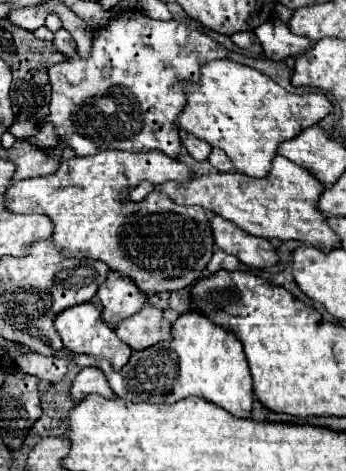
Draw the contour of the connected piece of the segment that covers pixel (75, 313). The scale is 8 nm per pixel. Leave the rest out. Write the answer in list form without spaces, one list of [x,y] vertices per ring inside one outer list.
[[[82,302],[82,306],[64,310],[62,314],[58,314],[54,326],[56,326],[66,350],[76,352],[76,354],[88,354],[94,358],[104,358],[114,366],[114,370],[120,370],[132,354],[132,348],[128,348],[126,344],[120,342],[120,338],[114,334],[114,328],[106,326],[106,322],[102,322],[102,310],[98,310],[98,302]]]

